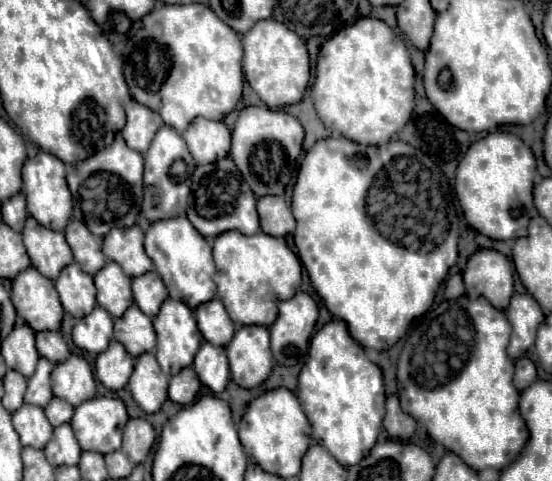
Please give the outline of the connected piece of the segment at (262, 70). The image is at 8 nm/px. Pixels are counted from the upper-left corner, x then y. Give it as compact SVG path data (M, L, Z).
M273 18L259 20L243 36L243 72L249 86L269 108L295 104L303 98L311 76L305 42L293 30Z

